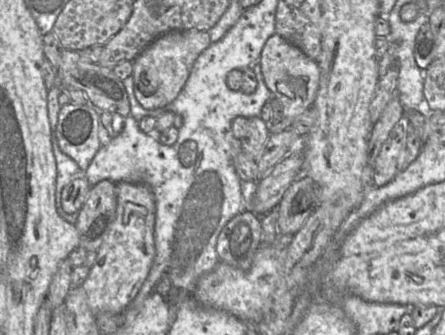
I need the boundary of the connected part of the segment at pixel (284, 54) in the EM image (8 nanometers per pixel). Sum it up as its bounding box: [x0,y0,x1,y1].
[259,33,320,133]

